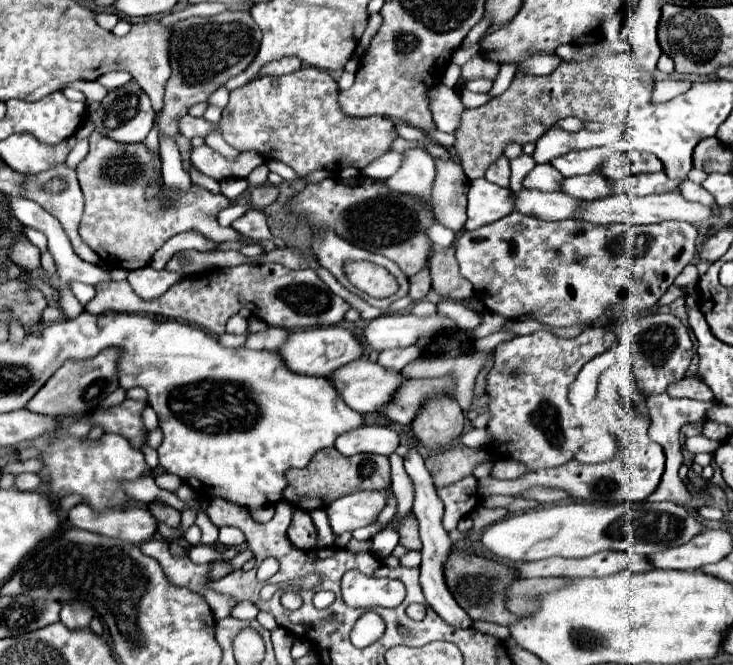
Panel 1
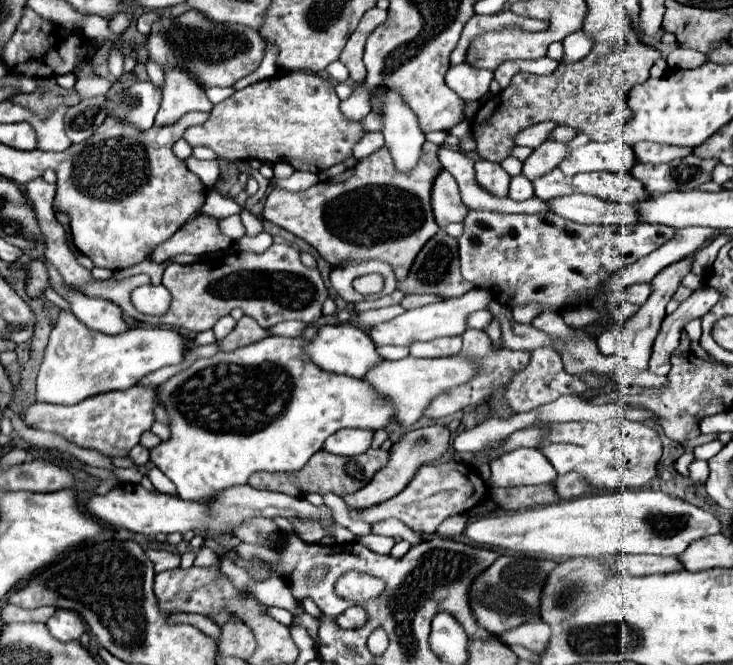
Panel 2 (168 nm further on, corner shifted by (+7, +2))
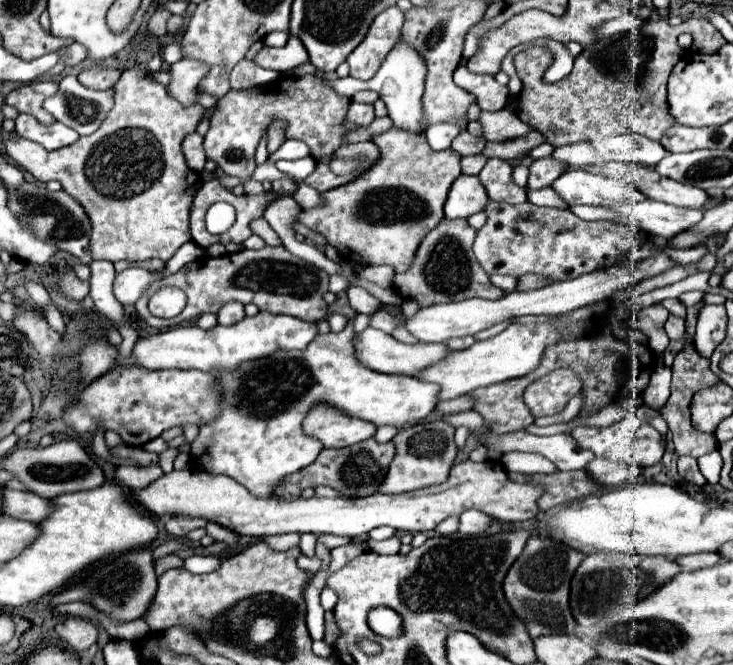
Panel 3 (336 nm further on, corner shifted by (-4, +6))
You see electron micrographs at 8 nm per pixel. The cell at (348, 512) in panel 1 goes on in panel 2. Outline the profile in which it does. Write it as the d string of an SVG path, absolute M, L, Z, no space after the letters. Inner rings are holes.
M432 424L432 426L424 426L424 428L418 428L418 430L410 430L406 432L398 444L392 446L390 450L390 460L388 464L384 466L384 470L380 470L372 482L368 482L362 490L358 492L352 492L348 496L344 496L344 502L348 504L350 510L366 510L366 508L372 508L372 506L378 506L390 498L394 498L396 494L400 494L406 484L410 482L410 478L414 476L416 468L422 466L422 464L430 464L432 460L440 458L450 446L450 430L442 424Z

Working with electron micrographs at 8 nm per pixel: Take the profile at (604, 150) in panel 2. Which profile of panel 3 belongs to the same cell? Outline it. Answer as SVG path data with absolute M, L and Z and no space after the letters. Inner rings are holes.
M627 132L621 136L613 136L609 142L599 142L597 152L603 162L625 162L625 164L641 164L651 166L661 162L669 152L661 146L659 140L649 140L641 134Z

